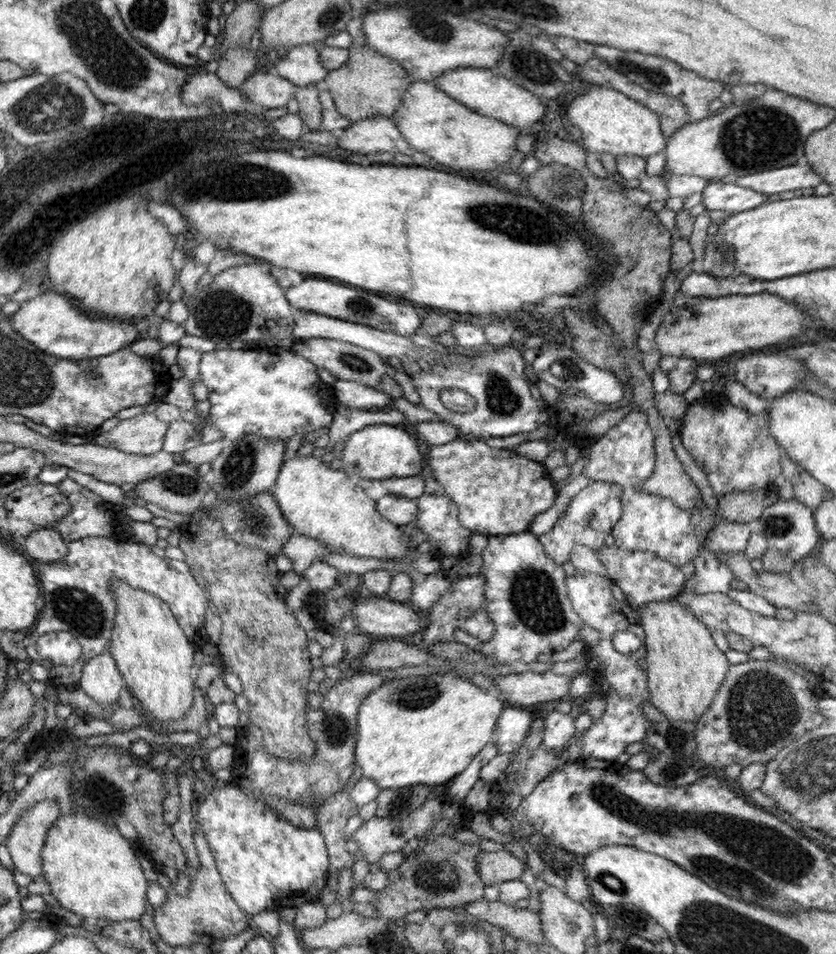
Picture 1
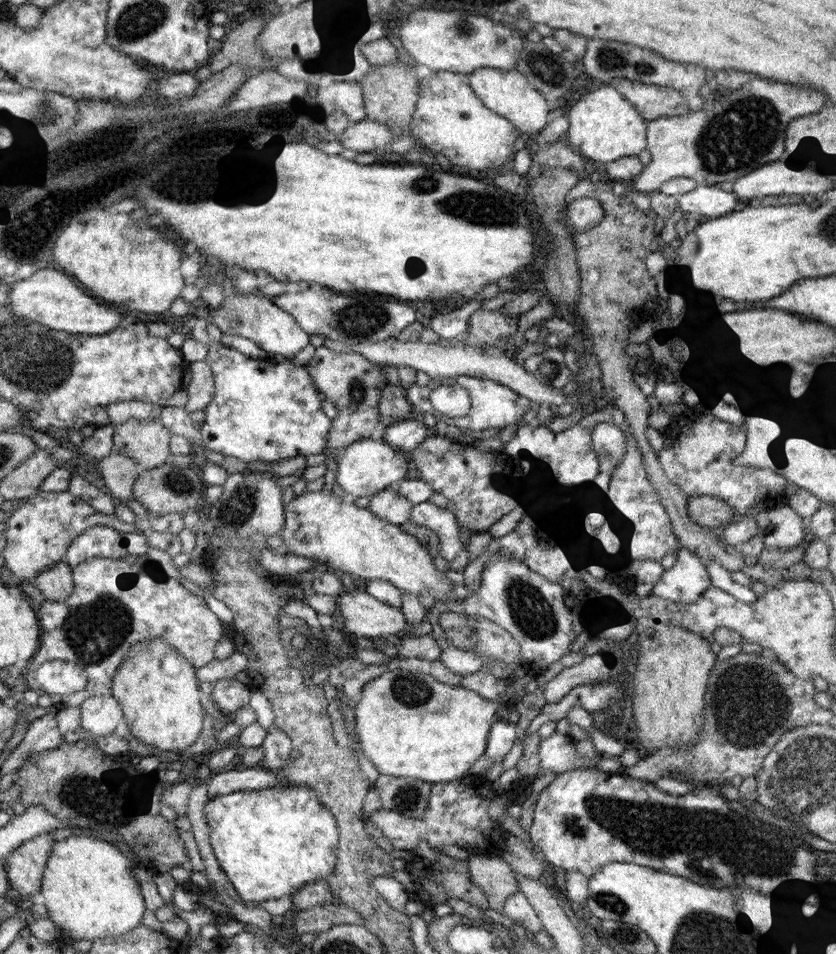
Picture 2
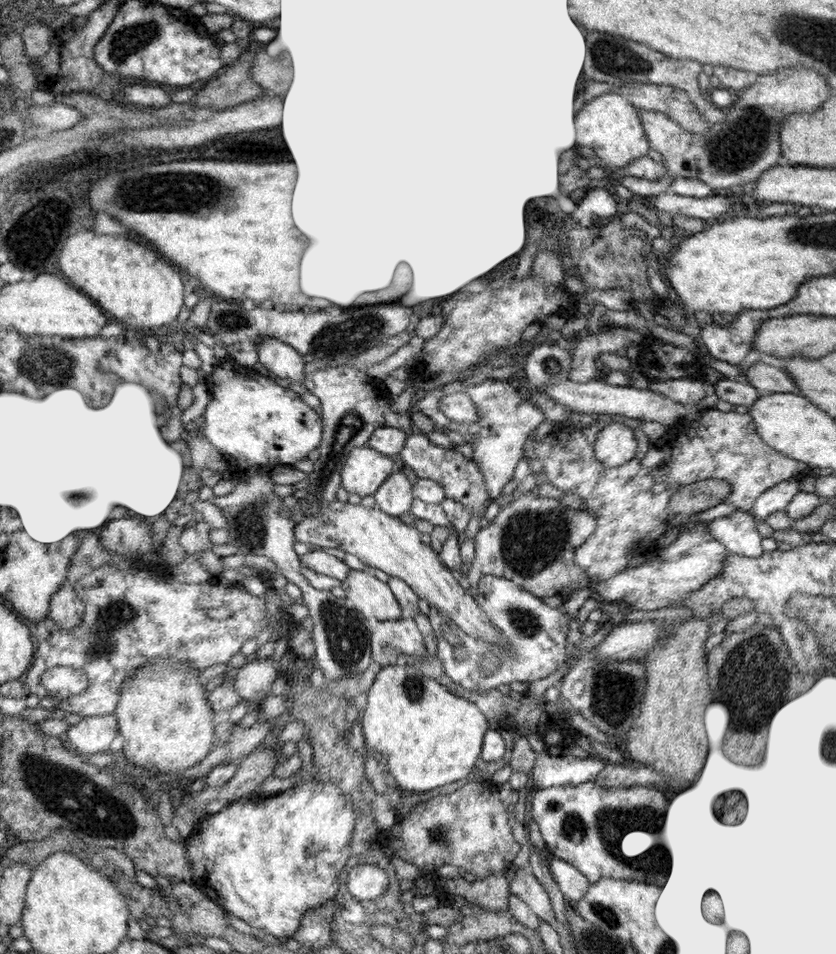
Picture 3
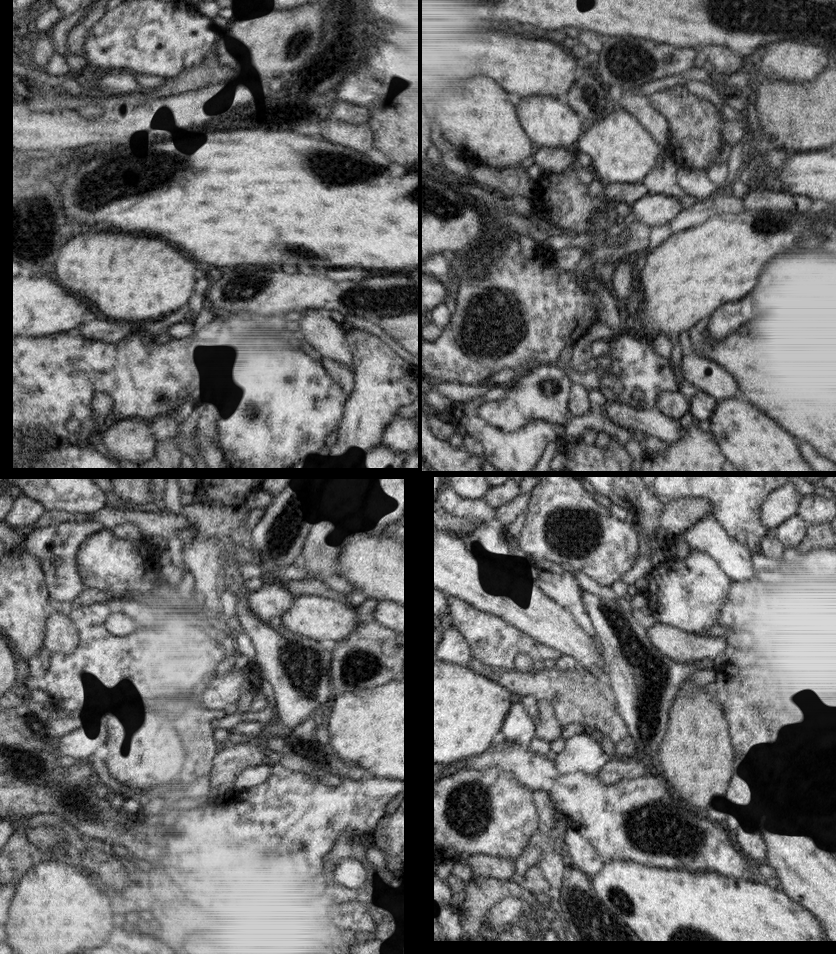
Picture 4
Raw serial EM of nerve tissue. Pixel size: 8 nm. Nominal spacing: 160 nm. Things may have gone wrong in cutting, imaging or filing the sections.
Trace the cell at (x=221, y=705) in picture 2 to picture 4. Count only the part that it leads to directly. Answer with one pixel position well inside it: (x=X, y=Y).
(x=225, y=689)

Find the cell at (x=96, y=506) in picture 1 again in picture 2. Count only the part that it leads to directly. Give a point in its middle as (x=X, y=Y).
(x=101, y=542)

